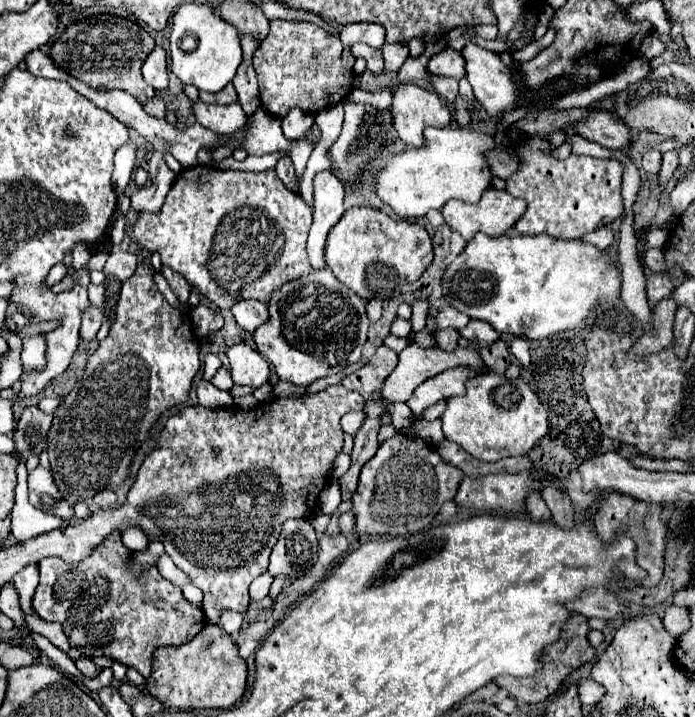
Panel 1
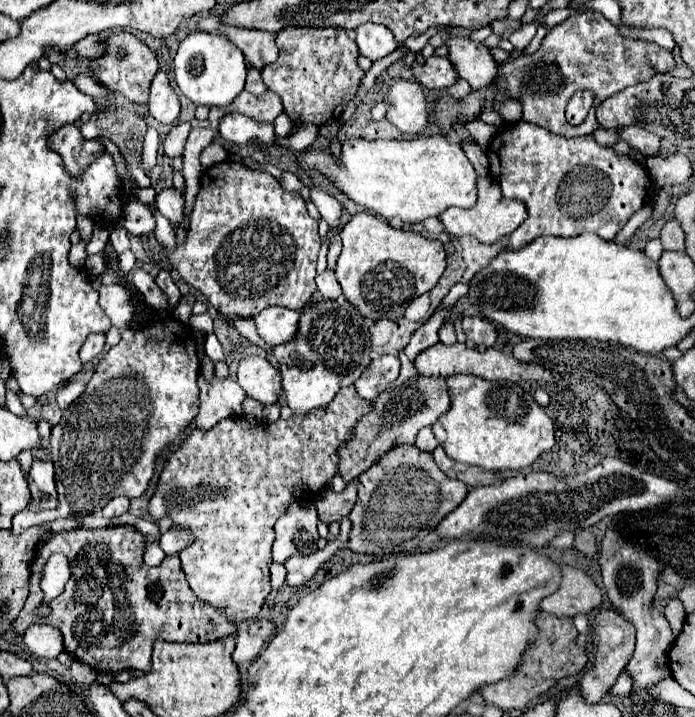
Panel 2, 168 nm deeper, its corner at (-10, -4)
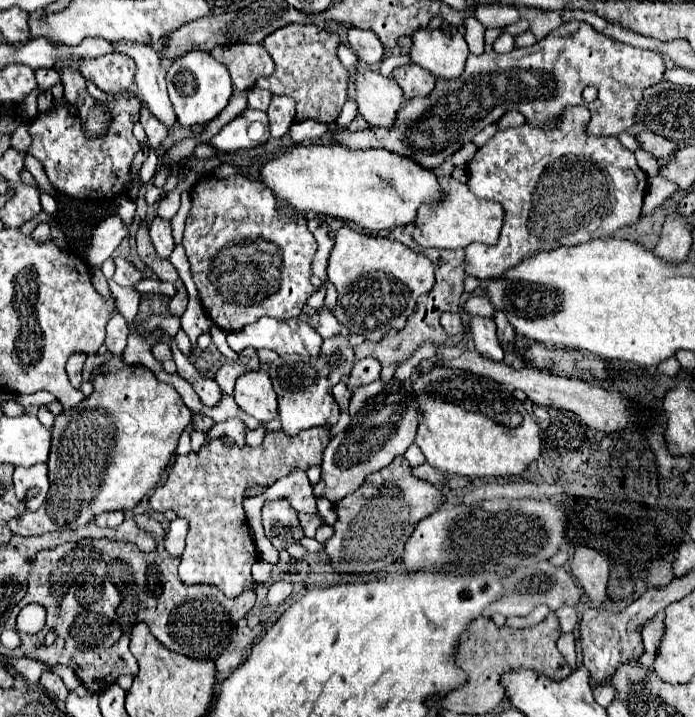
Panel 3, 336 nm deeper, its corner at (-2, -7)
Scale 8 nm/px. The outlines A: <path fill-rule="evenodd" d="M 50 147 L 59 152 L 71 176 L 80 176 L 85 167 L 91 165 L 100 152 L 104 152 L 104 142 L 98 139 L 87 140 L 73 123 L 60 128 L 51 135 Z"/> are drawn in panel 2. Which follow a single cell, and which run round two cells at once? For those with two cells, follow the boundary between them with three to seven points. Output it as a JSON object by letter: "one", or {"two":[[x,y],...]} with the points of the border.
{"A":"one"}

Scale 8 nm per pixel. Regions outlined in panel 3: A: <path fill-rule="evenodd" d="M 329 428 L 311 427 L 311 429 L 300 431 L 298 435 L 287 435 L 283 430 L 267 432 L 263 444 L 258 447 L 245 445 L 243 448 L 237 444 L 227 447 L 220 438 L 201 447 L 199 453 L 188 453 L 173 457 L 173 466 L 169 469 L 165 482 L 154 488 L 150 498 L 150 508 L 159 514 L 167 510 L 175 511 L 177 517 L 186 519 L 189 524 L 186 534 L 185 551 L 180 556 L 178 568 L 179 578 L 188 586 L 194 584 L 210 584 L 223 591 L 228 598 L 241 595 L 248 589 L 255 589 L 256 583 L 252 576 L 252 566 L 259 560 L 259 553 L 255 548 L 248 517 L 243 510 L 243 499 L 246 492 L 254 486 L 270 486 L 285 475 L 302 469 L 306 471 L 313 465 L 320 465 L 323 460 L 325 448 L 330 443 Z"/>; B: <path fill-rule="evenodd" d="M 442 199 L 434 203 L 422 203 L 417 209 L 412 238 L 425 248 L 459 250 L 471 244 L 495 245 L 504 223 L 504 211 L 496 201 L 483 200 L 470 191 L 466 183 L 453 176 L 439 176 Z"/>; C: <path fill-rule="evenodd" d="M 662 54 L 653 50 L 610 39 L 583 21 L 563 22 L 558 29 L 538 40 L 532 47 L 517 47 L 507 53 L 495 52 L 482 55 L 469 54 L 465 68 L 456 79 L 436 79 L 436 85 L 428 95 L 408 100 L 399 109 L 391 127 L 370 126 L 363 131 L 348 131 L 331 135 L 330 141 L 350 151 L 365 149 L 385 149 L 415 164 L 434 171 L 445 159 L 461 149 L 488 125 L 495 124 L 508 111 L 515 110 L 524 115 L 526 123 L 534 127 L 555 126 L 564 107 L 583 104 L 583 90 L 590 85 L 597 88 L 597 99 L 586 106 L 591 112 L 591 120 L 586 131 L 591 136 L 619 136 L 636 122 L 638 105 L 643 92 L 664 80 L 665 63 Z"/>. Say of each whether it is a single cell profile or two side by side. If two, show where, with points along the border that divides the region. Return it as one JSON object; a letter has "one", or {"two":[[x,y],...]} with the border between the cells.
{"A":"one","B":"one","C":"one"}

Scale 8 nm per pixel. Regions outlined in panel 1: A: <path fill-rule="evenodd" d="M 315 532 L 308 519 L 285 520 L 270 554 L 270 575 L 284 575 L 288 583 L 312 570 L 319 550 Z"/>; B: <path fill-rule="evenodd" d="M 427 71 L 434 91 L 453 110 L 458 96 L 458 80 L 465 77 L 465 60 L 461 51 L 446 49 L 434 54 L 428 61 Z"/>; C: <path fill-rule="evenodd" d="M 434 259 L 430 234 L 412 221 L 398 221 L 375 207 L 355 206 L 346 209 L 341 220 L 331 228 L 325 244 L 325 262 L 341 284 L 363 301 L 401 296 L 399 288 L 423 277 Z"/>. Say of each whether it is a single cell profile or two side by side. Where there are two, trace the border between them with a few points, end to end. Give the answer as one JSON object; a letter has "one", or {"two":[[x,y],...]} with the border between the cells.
{"A":"one","B":{"two":[[429,74],[454,77],[457,80]]},"C":"one"}

